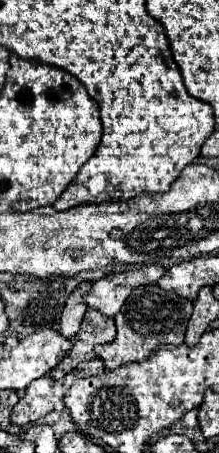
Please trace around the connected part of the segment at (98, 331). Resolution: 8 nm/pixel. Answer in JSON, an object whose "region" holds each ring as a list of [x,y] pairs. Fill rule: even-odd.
{"region":[[[88,309],[80,333],[74,337],[74,345],[72,349],[66,353],[66,357],[58,363],[56,369],[50,371],[52,379],[62,379],[64,375],[68,375],[72,369],[76,369],[78,363],[88,361],[88,359],[96,359],[94,347],[98,343],[112,343],[116,337],[116,325],[114,319],[102,315],[96,309]]]}

